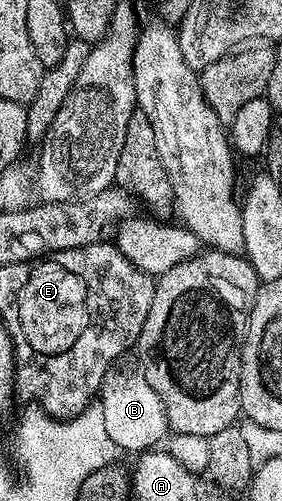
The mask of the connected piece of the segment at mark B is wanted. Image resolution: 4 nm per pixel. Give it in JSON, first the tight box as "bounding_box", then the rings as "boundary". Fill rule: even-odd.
{"bounding_box":[98,364,170,452],"boundary":[[[124,364],[113,365],[111,370],[106,372],[104,383],[100,386],[98,395],[98,404],[102,408],[102,417],[106,420],[106,433],[110,435],[110,440],[114,440],[117,451],[136,450],[135,452],[148,452],[165,441],[169,437],[170,427],[168,417],[164,411],[162,400],[154,388],[146,380],[143,369],[132,366],[120,366]]]}

